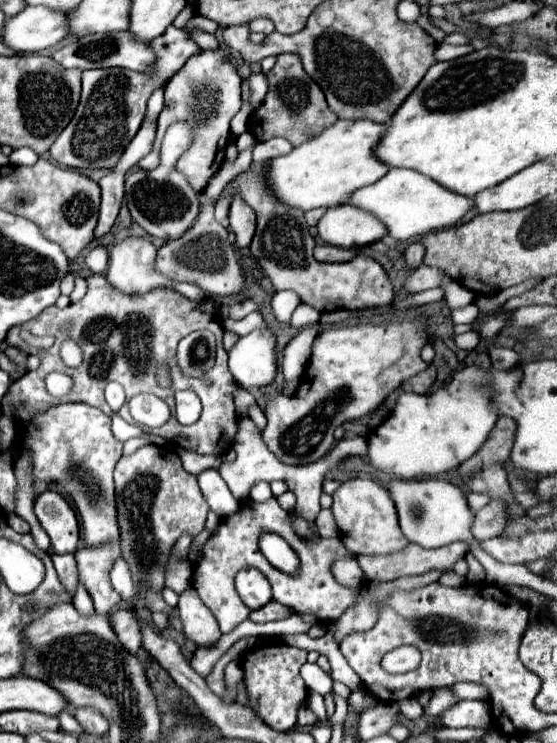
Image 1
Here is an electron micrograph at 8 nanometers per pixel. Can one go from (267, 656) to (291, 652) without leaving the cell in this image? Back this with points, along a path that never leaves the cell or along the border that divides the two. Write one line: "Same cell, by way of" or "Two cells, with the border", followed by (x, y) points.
Same cell, by way of (269, 652)

